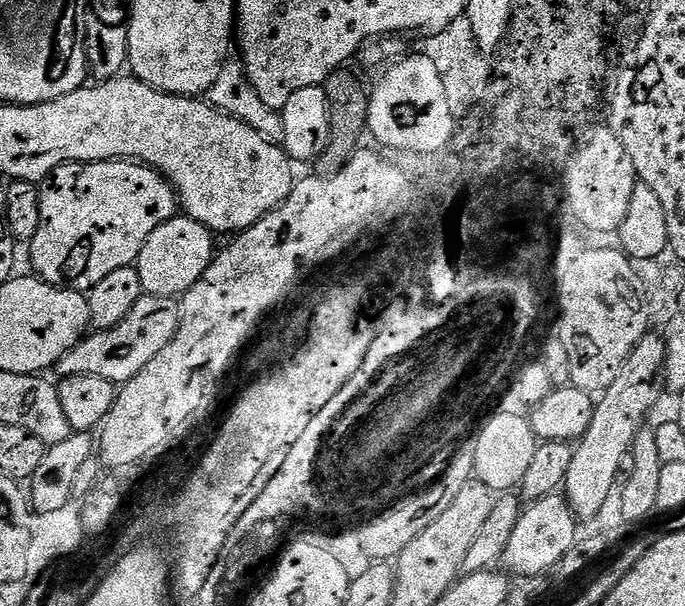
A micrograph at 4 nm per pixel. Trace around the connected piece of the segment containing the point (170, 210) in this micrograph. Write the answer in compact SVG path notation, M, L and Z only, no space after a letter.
M99 160L93 164L64 164L61 168L55 168L51 176L43 181L40 188L40 209L42 210L42 218L38 226L38 234L34 234L34 238L30 242L32 248L32 268L31 271L39 276L45 284L54 284L66 288L73 288L75 292L83 292L87 294L91 288L98 286L98 282L102 282L102 278L106 278L106 274L112 273L114 270L122 270L123 268L131 268L136 263L136 259L142 254L142 246L146 246L146 238L150 238L150 234L154 234L154 230L162 222L166 222L170 217L177 215L178 201L176 192L172 189L168 179L161 172L145 164L135 160Z

